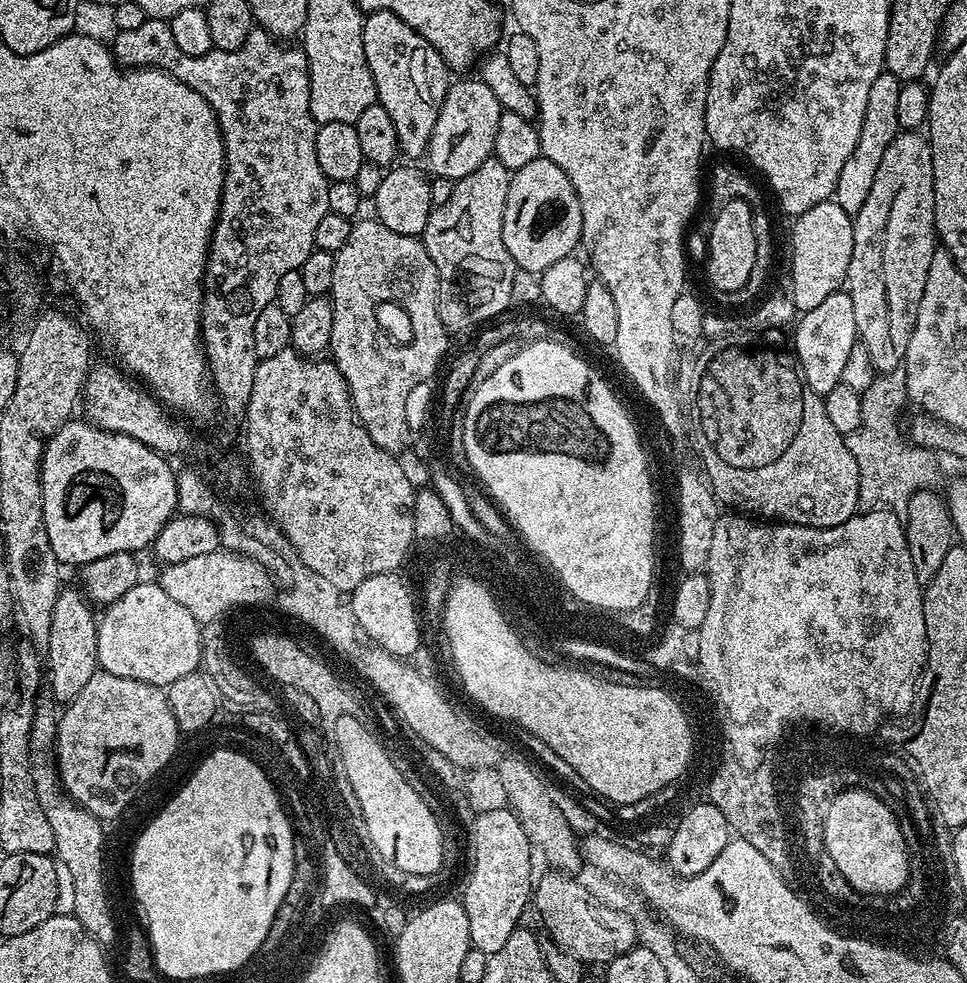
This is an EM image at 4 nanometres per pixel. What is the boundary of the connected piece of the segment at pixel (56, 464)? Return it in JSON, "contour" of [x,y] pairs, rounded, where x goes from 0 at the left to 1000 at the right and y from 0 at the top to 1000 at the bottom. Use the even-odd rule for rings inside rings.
{"contour":[[[75,425],[68,430],[50,447],[50,453],[46,456],[46,465],[41,471],[41,489],[43,490],[43,519],[48,527],[48,543],[52,543],[52,555],[56,555],[56,564],[62,569],[63,575],[79,574],[86,576],[97,572],[101,568],[110,568],[110,564],[122,564],[123,562],[135,562],[145,564],[148,557],[152,558],[163,547],[168,535],[183,524],[184,498],[182,497],[182,483],[180,476],[174,472],[166,461],[161,460],[155,454],[134,446],[130,442],[111,439],[102,435],[100,431],[92,429],[87,425]]]}

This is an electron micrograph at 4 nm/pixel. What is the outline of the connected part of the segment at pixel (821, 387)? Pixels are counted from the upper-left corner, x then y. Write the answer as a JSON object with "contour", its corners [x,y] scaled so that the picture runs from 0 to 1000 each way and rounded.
{"contour":[[[875,295],[858,299],[858,303],[842,311],[842,315],[830,318],[822,334],[821,357],[827,369],[827,375],[831,378],[838,397],[853,404],[862,397],[862,393],[870,391],[869,386],[871,375],[875,372],[875,364],[887,348],[883,328],[883,307],[879,299]]]}

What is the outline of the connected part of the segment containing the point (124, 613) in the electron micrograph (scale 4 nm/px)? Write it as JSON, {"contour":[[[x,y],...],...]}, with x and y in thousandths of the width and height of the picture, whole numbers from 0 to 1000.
{"contour":[[[146,592],[138,596],[134,600],[130,600],[130,604],[126,604],[126,608],[122,608],[114,615],[107,620],[105,626],[102,628],[99,640],[101,641],[101,673],[103,680],[114,686],[122,686],[122,690],[139,690],[143,694],[151,694],[158,696],[168,701],[173,701],[175,696],[184,694],[184,690],[192,690],[192,686],[204,683],[209,675],[209,635],[208,632],[201,629],[201,625],[196,625],[196,621],[192,621],[192,616],[187,616],[185,612],[180,612],[180,608],[176,608],[176,604],[172,604],[172,600],[165,598],[164,593]]]}

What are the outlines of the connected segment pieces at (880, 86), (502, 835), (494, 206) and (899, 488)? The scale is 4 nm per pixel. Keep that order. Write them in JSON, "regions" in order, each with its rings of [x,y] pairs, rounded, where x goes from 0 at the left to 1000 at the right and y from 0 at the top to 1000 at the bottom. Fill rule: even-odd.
{"regions":[[[[915,71],[908,75],[908,79],[904,79],[904,87],[900,87],[900,101],[896,104],[896,120],[891,120],[891,136],[887,136],[887,149],[883,149],[883,157],[875,161],[875,169],[871,169],[871,177],[867,177],[862,196],[865,208],[871,210],[871,214],[875,214],[879,221],[884,221],[885,216],[891,214],[916,151],[933,133],[929,124],[929,92],[932,84],[928,77]]],[[[502,821],[496,827],[486,843],[488,884],[480,899],[478,919],[482,926],[482,938],[486,938],[488,963],[498,966],[498,970],[507,974],[515,970],[515,966],[519,966],[519,961],[526,956],[527,950],[532,950],[532,946],[538,943],[537,934],[542,924],[548,920],[548,913],[552,907],[552,864],[544,844],[540,844],[540,836],[528,822]]],[[[506,161],[498,165],[498,169],[494,169],[494,173],[490,173],[490,177],[482,177],[482,181],[471,184],[465,201],[448,211],[438,231],[436,243],[441,258],[445,258],[445,267],[449,267],[455,284],[453,319],[457,323],[459,335],[465,340],[484,337],[487,339],[520,322],[524,318],[521,316],[529,309],[532,279],[536,274],[519,242],[519,222],[523,218],[523,197],[527,197],[528,184],[529,176],[523,173],[523,169],[519,169],[519,165],[511,161]]],[[[934,373],[926,374],[919,378],[907,381],[906,387],[899,393],[898,396],[890,402],[890,432],[887,433],[885,437],[875,444],[877,449],[877,457],[879,462],[883,462],[883,470],[887,470],[887,503],[889,504],[889,517],[893,519],[906,519],[913,515],[915,518],[921,519],[928,523],[935,523],[939,520],[939,512],[941,507],[947,501],[954,501],[957,498],[963,497],[964,492],[968,488],[968,483],[971,482],[972,476],[968,473],[968,467],[970,467],[969,461],[958,456],[951,456],[949,453],[944,452],[938,443],[933,438],[933,429],[931,433],[931,418],[934,417],[935,411],[940,410],[939,406],[939,394],[937,393],[937,380],[935,379]]]]}

